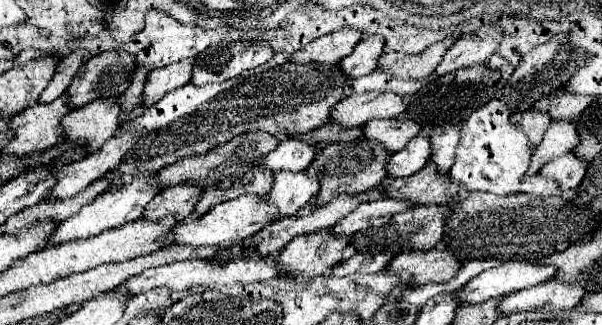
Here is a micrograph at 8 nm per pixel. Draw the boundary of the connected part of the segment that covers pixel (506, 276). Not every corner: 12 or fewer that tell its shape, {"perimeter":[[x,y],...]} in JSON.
{"perimeter":[[504,262],[454,292],[470,306],[552,278],[552,266]]}

